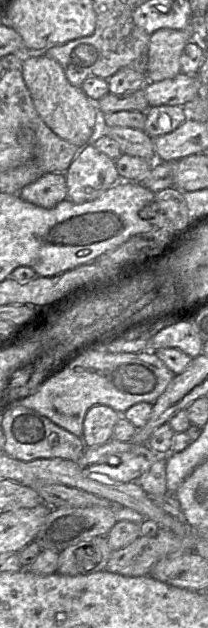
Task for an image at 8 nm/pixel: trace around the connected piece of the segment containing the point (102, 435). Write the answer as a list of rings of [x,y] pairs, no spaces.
[[[106,405],[91,407],[84,418],[83,441],[86,447],[102,445],[113,438],[114,427],[122,415]]]

